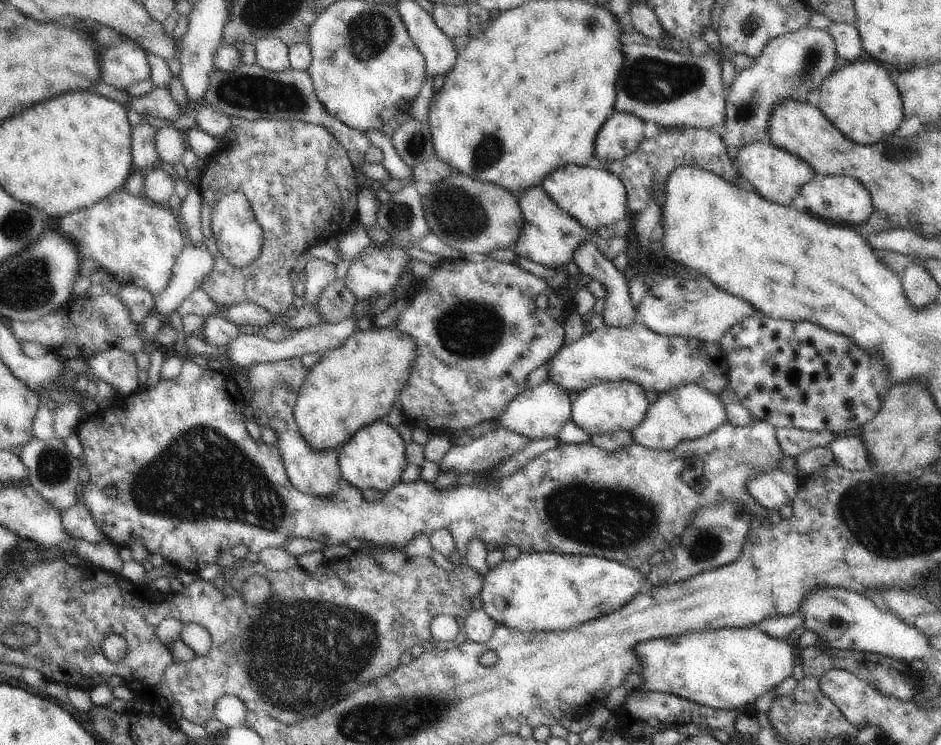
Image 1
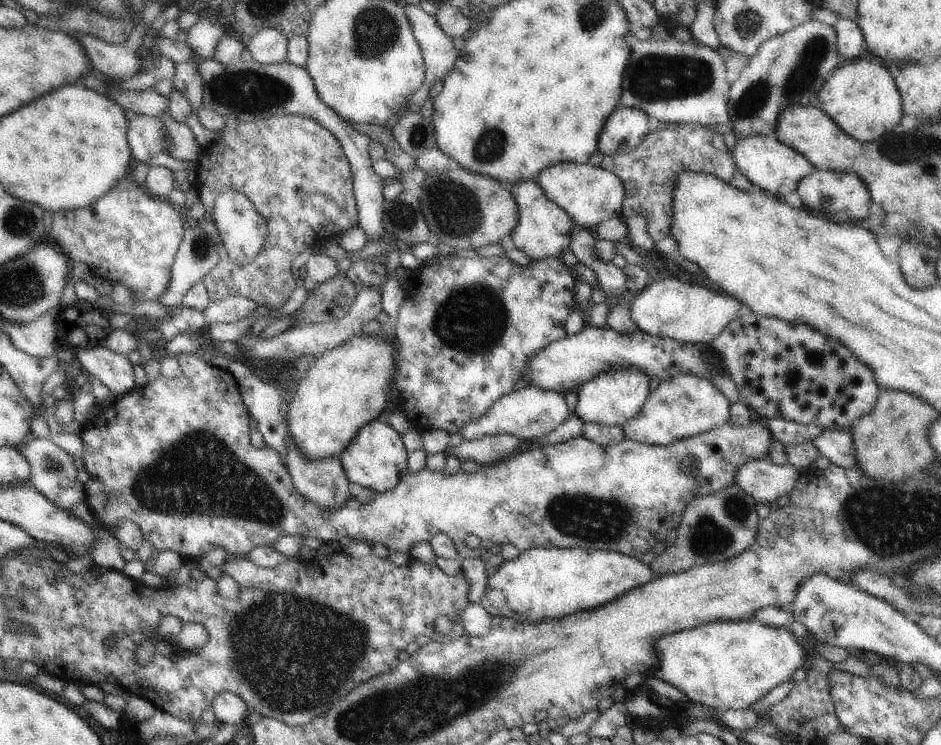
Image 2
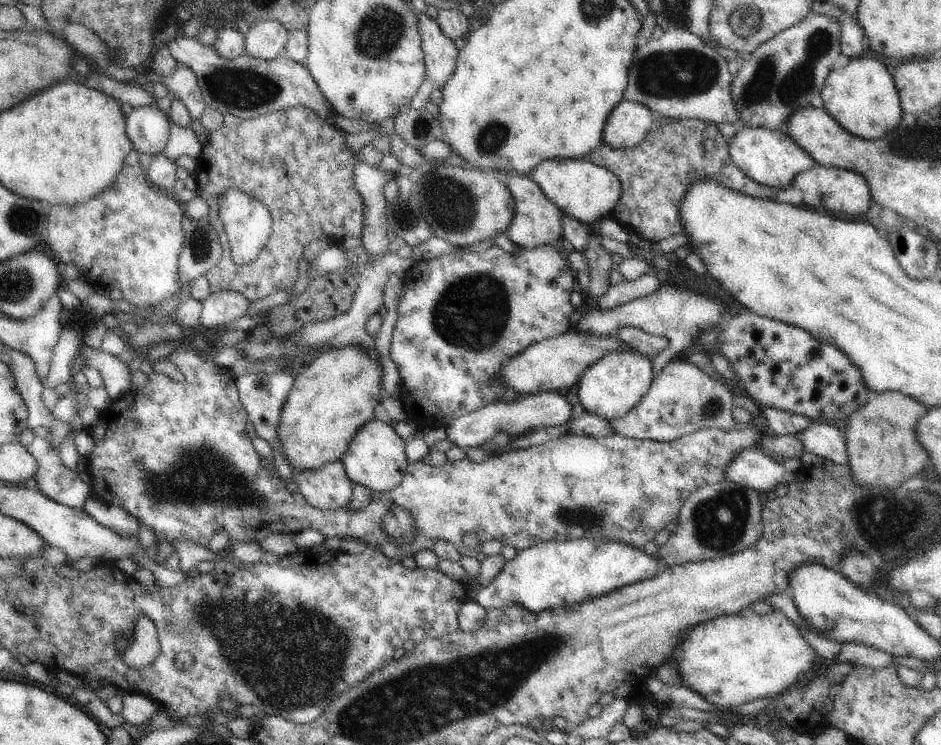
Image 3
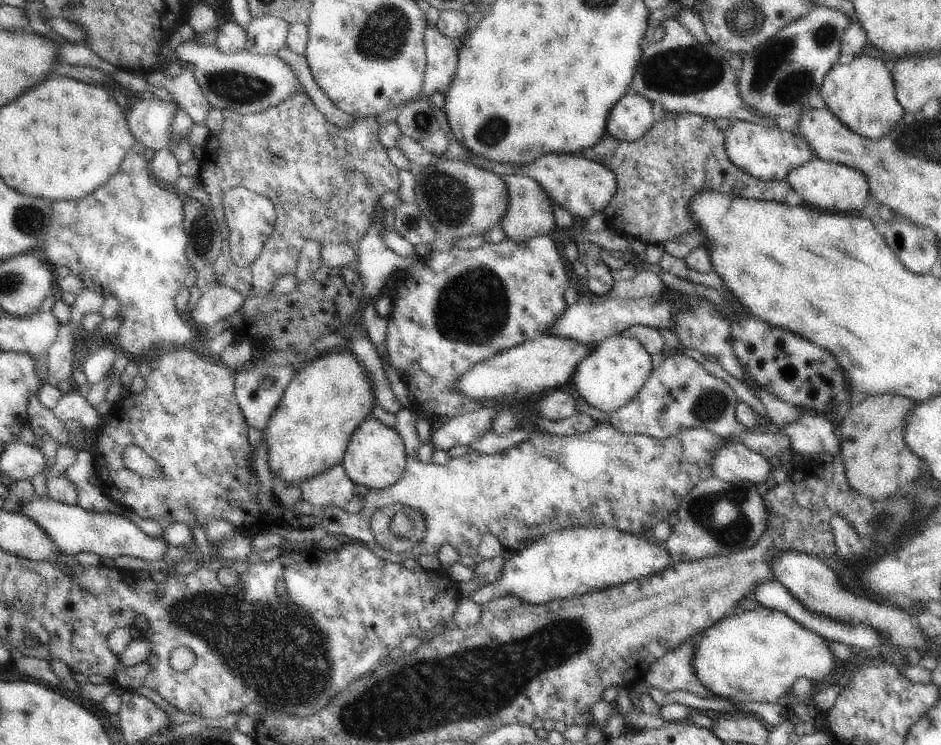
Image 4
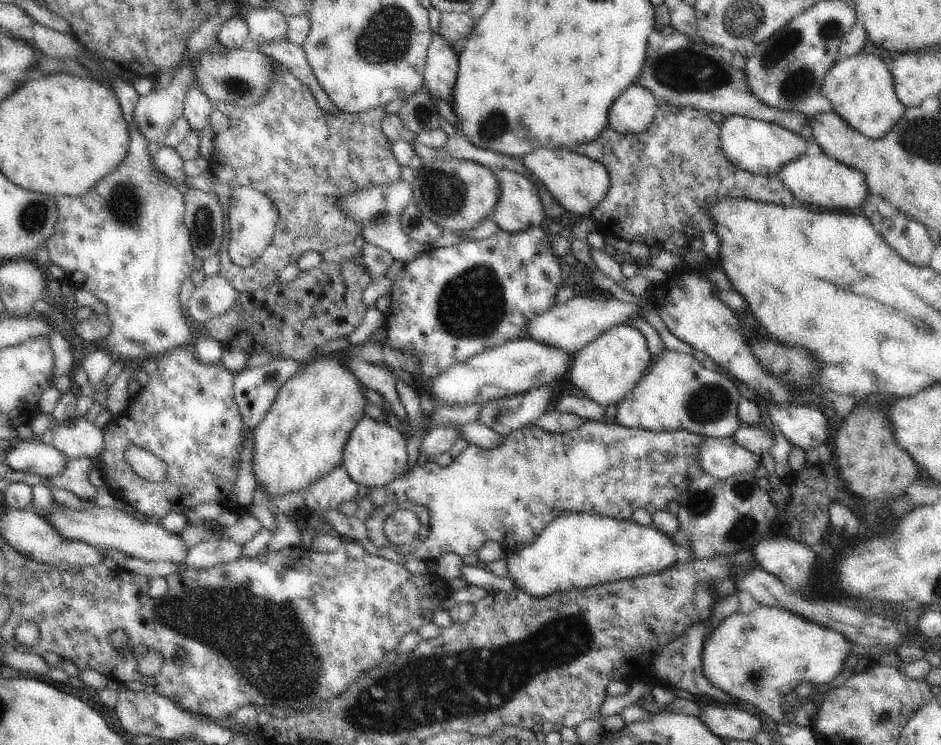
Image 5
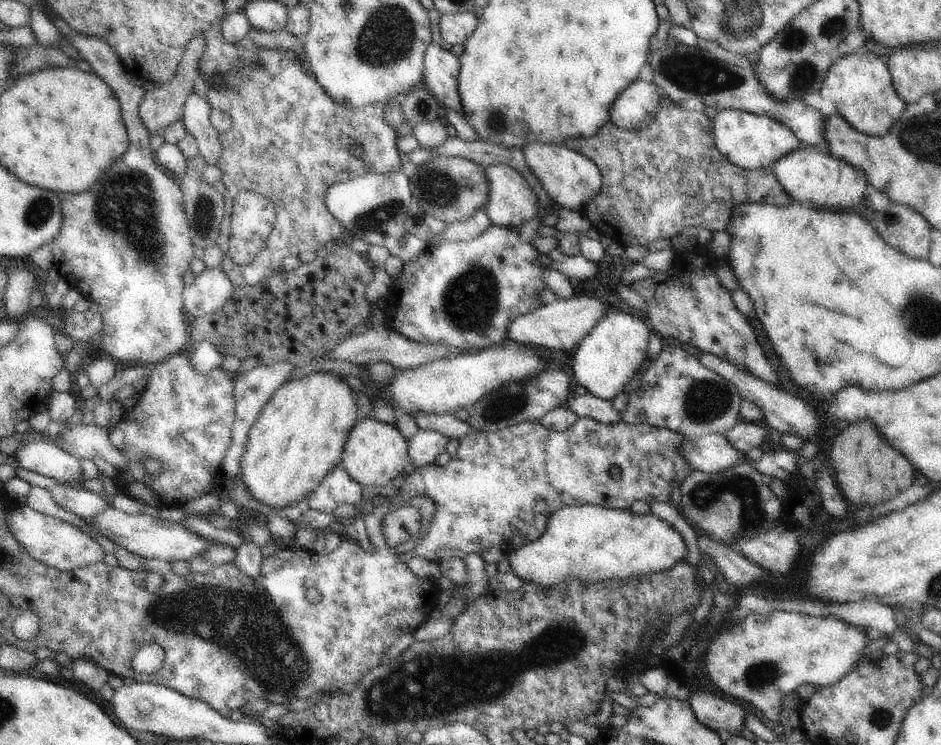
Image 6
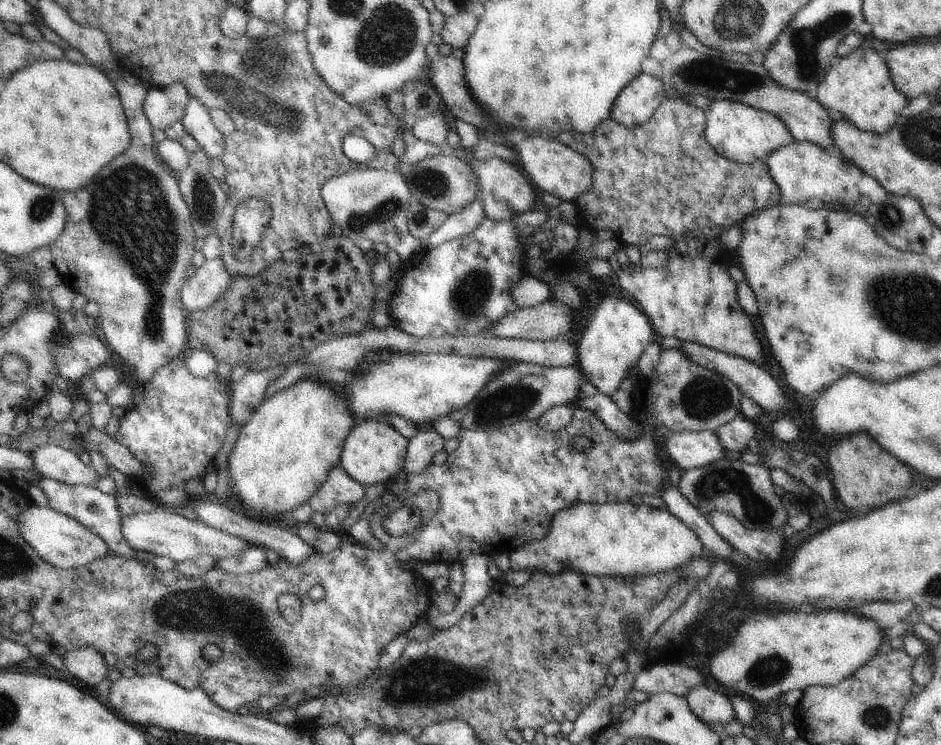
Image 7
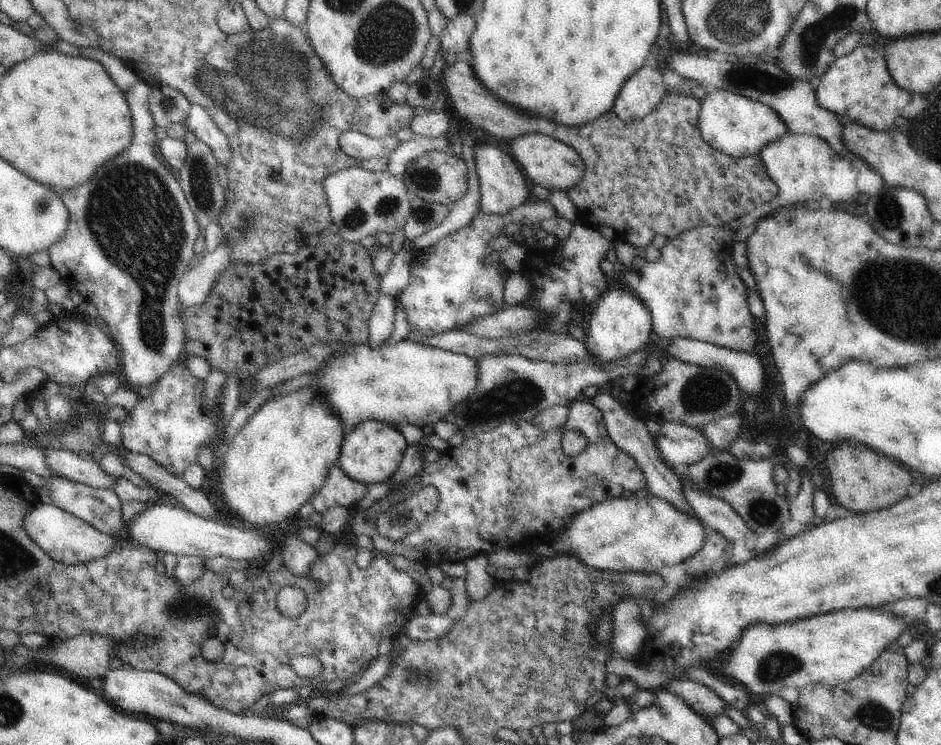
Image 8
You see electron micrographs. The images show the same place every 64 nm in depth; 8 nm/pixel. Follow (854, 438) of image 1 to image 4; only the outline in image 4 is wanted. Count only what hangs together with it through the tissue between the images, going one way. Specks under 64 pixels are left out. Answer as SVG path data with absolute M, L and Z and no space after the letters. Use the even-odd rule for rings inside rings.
M803 410L798 422L788 424L782 433L792 442L792 449L809 458L813 454L827 452L833 458L841 458L841 439L829 417Z

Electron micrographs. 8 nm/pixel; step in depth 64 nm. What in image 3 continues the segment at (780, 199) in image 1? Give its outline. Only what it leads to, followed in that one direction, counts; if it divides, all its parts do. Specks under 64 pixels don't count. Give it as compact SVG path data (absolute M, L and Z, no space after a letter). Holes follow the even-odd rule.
M739 126L736 136L729 142L729 154L732 162L754 182L780 190L790 188L796 176L815 163L804 149L796 146L781 130L769 131L766 128Z

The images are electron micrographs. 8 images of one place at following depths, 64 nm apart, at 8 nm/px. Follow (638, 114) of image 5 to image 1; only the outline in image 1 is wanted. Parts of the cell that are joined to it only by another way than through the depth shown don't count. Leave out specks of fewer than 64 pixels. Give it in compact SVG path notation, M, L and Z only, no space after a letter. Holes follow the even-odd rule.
M613 112L612 116L608 118L606 124L604 124L597 134L594 146L594 157L599 160L600 168L607 169L608 163L622 160L622 158L626 158L626 156L630 156L630 154L636 152L636 149L644 140L644 126L646 126L646 123L644 120L640 120L638 116Z

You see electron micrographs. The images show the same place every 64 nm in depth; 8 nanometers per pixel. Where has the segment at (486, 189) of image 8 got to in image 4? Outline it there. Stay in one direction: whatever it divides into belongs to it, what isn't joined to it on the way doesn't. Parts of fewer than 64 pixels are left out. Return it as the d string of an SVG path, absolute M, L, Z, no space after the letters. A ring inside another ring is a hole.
M506 174L503 176L503 180L506 182L509 203L508 210L502 216L500 224L506 236L514 242L526 242L536 236L554 237L559 228L554 220L551 200L542 190L540 183L529 176L522 176L522 174Z

